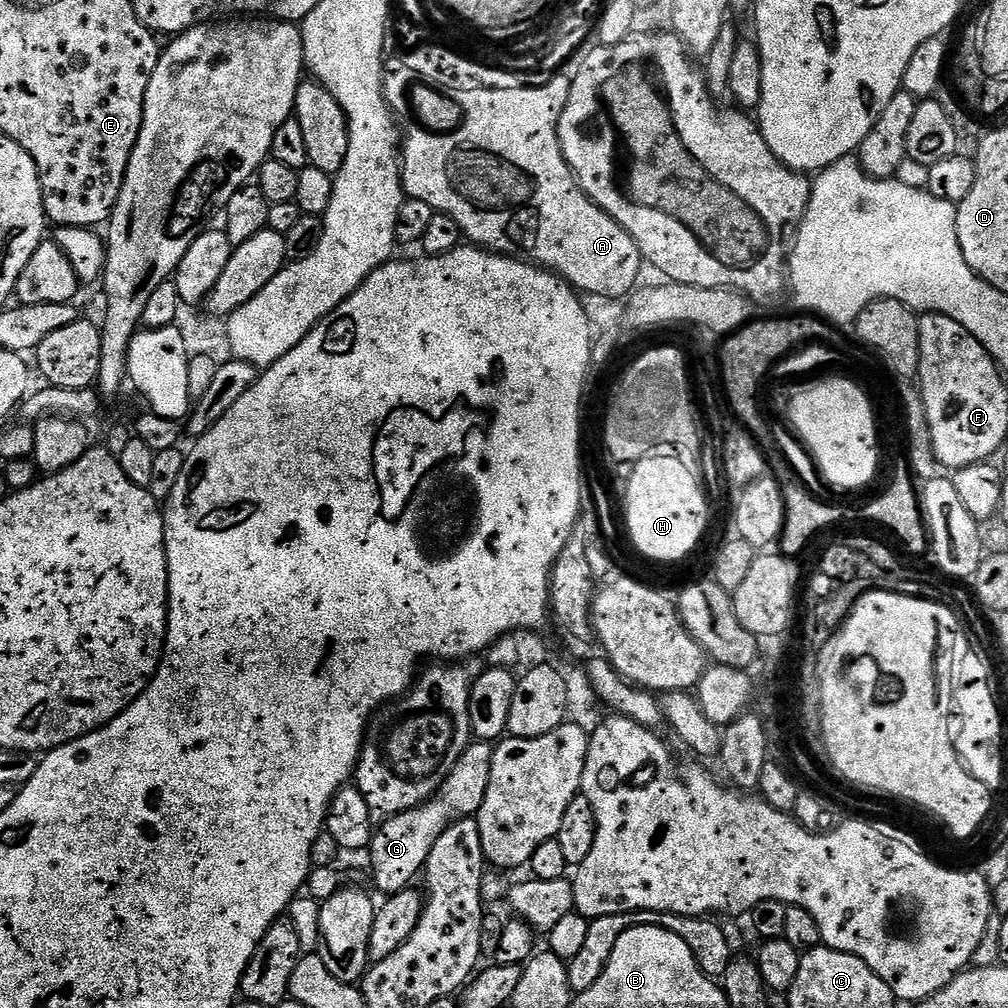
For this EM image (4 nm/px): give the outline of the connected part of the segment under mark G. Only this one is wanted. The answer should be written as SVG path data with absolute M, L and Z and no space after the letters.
M473 742L462 754L454 770L444 780L444 785L425 804L414 806L405 812L394 814L383 821L372 833L372 880L385 897L413 887L415 876L419 877L424 864L434 850L434 842L446 834L448 827L458 820L475 817L486 798L486 786L490 786L490 766L493 745L488 742Z

